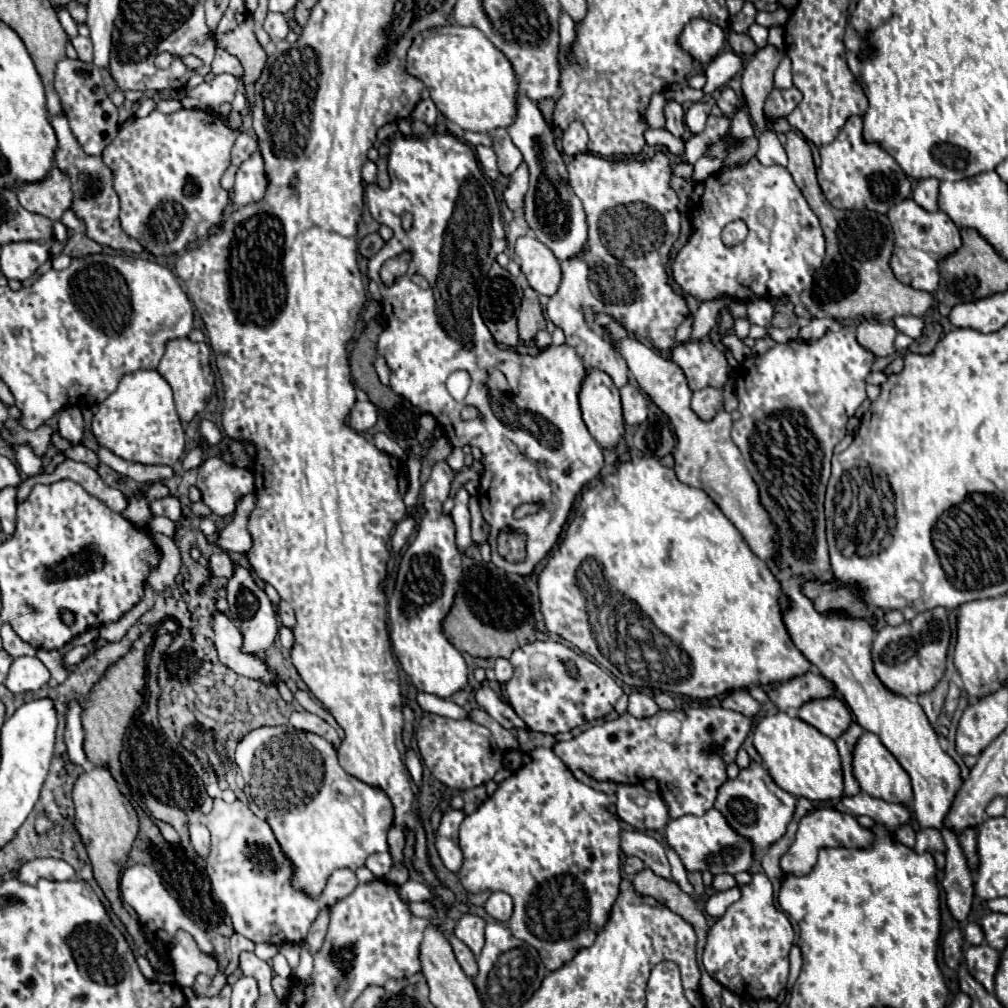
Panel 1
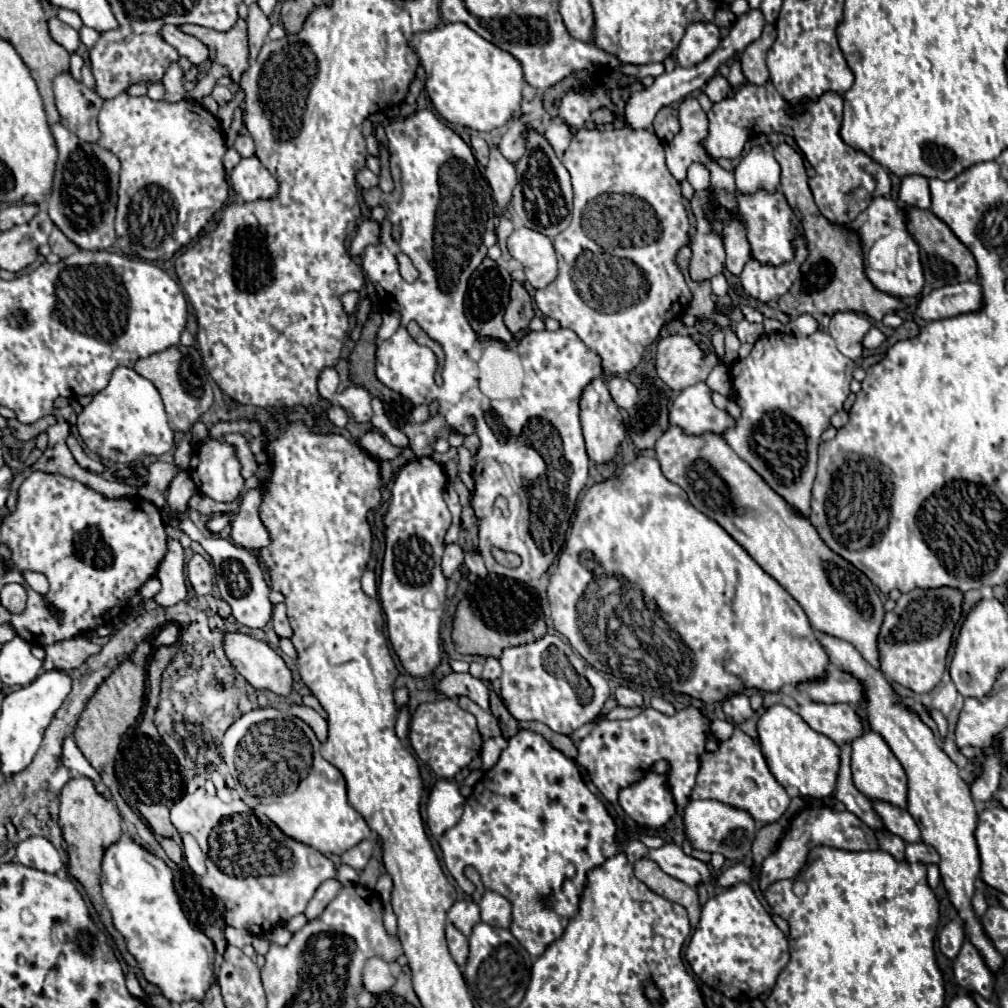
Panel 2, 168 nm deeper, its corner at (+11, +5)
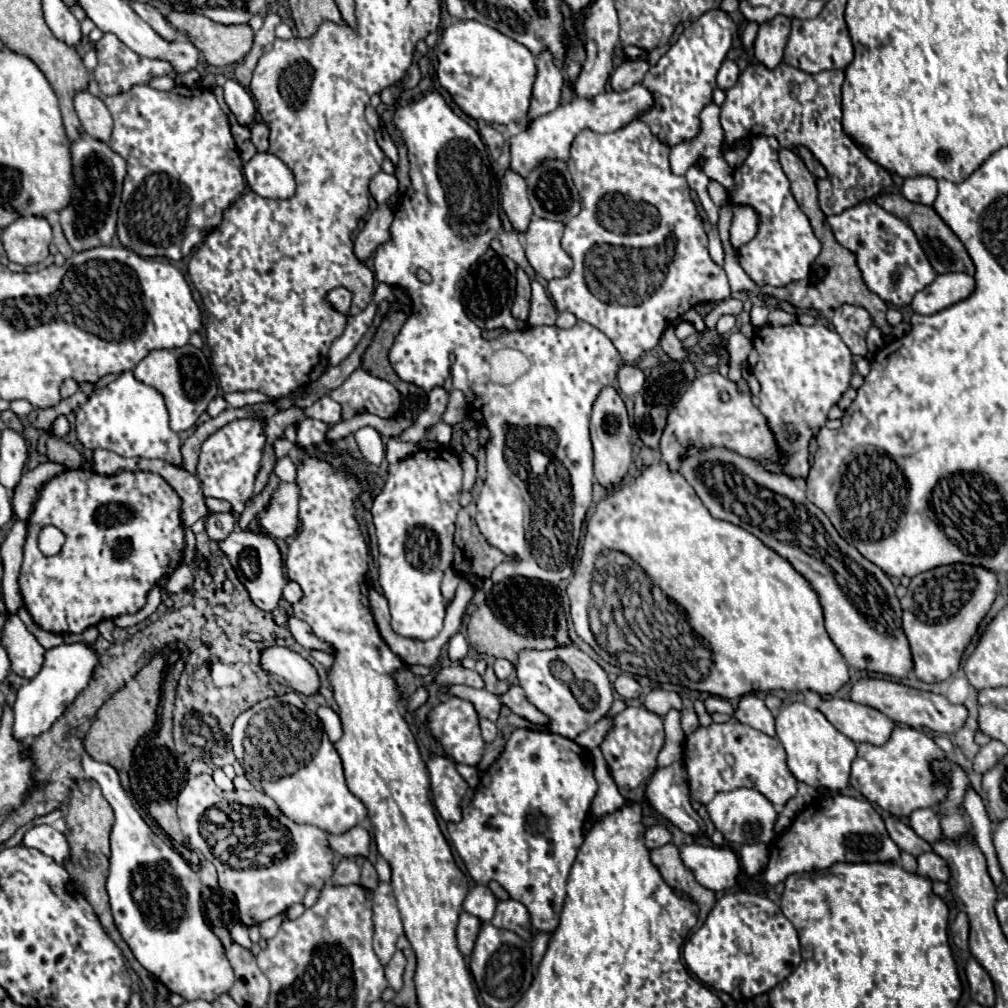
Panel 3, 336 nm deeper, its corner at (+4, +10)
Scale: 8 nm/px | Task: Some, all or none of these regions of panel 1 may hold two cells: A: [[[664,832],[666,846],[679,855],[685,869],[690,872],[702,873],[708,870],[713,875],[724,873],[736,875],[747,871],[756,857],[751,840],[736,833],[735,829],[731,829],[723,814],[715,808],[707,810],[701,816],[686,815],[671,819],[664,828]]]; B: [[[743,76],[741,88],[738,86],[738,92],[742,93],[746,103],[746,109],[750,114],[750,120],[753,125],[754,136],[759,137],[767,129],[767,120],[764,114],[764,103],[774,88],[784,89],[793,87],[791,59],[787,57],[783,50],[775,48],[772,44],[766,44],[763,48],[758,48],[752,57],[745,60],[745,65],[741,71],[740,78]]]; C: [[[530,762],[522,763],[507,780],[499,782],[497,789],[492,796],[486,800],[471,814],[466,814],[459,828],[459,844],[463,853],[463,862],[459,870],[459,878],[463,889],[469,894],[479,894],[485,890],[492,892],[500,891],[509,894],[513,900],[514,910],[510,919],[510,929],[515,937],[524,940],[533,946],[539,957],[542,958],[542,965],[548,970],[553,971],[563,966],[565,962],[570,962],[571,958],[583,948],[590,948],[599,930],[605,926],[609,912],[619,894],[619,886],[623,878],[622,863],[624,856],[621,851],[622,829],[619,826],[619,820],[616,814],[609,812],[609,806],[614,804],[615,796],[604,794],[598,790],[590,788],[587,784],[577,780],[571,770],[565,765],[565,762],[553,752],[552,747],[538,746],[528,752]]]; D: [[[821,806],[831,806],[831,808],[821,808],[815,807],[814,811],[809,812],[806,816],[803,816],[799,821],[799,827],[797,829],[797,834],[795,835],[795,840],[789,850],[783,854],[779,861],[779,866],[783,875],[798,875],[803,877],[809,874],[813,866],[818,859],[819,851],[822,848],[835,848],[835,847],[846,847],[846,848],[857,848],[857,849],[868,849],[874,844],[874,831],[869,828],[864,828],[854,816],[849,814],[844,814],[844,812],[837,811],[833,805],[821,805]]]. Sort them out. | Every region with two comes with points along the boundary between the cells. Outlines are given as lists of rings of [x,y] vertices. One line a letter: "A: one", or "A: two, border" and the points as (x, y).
A: one
B: two, border (784, 54), (773, 73), (774, 87)
C: one
D: one

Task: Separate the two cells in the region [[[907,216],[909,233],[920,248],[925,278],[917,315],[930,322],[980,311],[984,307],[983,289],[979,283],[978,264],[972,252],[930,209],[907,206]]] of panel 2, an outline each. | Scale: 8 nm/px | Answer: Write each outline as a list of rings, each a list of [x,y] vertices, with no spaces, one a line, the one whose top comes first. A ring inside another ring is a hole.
[[[907,206],[909,233],[920,248],[925,284],[921,296],[927,296],[934,289],[945,285],[955,285],[966,281],[979,282],[978,264],[968,247],[956,237],[952,229],[939,219],[930,209],[918,209]]]
[[[973,281],[945,285],[923,296],[917,306],[917,315],[927,322],[977,313],[984,307],[983,289]]]

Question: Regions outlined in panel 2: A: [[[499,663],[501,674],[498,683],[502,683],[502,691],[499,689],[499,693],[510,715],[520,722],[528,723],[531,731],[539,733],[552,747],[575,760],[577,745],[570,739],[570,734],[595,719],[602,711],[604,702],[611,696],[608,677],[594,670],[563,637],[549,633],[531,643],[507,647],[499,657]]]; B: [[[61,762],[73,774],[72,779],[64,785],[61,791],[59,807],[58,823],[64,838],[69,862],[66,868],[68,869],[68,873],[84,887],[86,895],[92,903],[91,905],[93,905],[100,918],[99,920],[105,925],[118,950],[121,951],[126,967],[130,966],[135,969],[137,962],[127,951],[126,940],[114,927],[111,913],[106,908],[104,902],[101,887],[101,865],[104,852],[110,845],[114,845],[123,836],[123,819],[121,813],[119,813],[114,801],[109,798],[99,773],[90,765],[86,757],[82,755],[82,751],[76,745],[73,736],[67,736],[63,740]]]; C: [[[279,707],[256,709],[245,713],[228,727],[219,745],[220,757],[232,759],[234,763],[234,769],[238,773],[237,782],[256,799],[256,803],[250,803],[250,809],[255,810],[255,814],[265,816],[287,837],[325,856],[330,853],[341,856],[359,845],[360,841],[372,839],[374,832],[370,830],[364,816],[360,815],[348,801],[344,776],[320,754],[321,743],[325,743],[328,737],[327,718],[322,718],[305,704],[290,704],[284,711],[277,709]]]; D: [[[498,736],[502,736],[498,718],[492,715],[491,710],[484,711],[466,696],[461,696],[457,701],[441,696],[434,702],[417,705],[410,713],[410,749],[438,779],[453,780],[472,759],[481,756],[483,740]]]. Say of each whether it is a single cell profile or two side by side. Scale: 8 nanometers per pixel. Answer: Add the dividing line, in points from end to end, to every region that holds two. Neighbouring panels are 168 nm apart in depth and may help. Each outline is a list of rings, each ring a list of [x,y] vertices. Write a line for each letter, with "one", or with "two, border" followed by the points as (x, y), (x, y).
A: two, border (529, 724), (533, 720), (543, 722), (554, 731), (569, 736)
B: two, border (73, 775), (89, 776), (94, 782), (95, 787), (101, 793), (107, 795)
C: two, border (287, 708), (291, 714), (303, 720), (321, 742)
D: two, border (457, 700), (457, 703), (473, 716), (476, 721), (477, 730), (483, 739)

